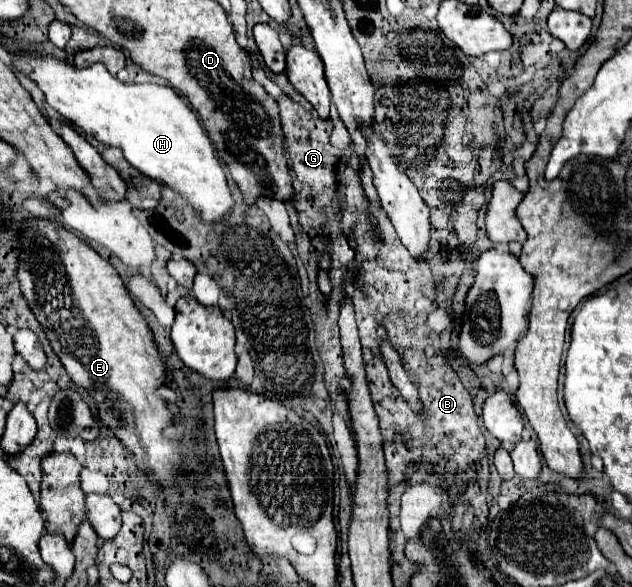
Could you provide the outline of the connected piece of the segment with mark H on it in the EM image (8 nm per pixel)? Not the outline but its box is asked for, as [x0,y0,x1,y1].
[21,52,233,224]

